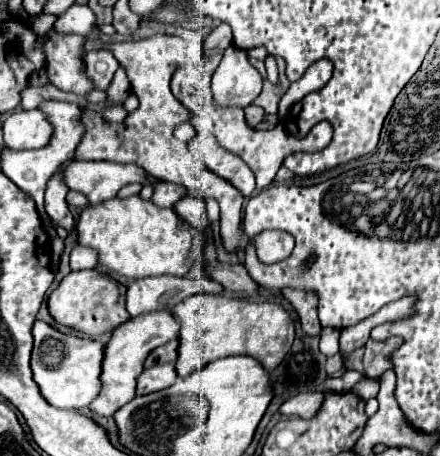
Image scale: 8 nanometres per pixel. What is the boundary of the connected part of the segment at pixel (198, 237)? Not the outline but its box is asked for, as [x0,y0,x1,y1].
[78,194,206,278]

